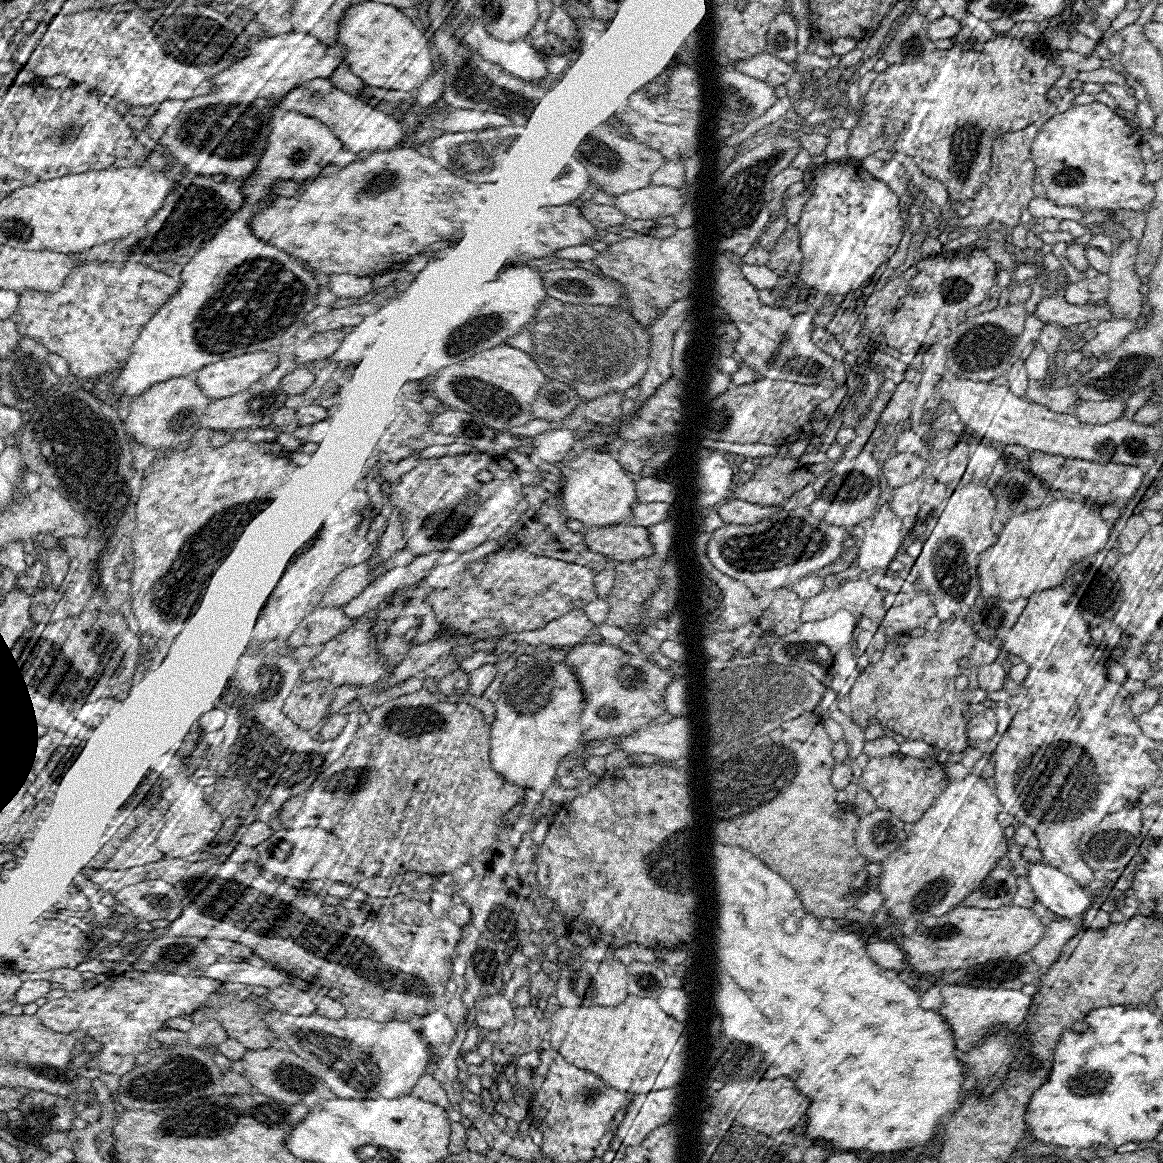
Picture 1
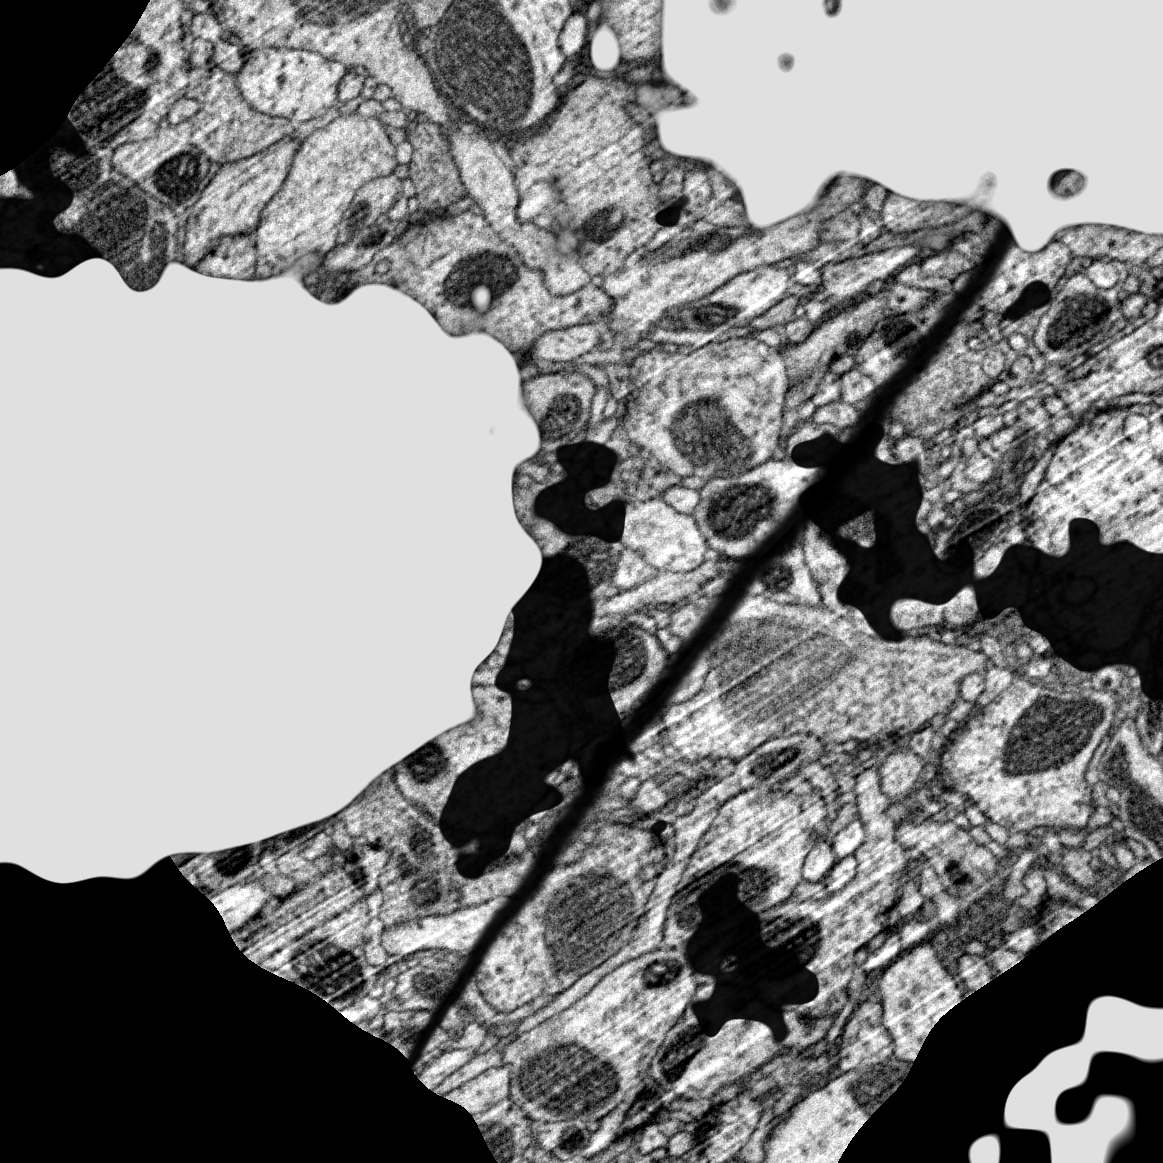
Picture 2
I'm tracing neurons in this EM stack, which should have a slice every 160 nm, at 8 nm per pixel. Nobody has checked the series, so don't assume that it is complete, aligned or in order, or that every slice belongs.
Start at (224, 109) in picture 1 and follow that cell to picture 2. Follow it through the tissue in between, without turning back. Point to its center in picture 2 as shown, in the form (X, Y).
(726, 1033)

